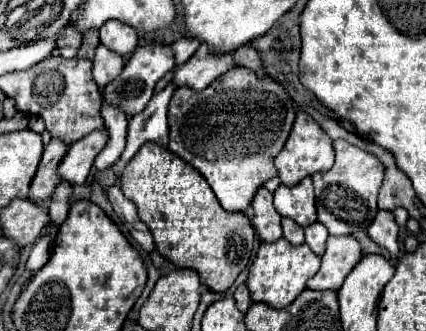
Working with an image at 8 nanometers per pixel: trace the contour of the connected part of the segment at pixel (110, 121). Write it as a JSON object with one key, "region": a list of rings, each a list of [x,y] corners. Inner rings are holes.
{"region":[[[103,104],[101,107],[101,116],[108,130],[108,144],[96,156],[94,166],[98,170],[110,168],[112,164],[118,162],[118,158],[122,156],[124,146],[126,146],[126,126],[128,126],[126,114],[116,104]]]}

